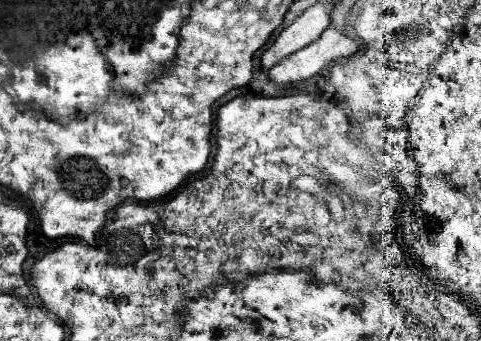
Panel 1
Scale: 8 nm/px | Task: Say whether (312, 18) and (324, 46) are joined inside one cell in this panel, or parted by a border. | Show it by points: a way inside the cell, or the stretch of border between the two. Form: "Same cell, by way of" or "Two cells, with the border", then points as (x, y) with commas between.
Two cells, with the border (268, 73), (277, 63), (285, 60), (290, 54), (305, 48), (308, 44), (315, 42), (326, 28), (331, 27)

